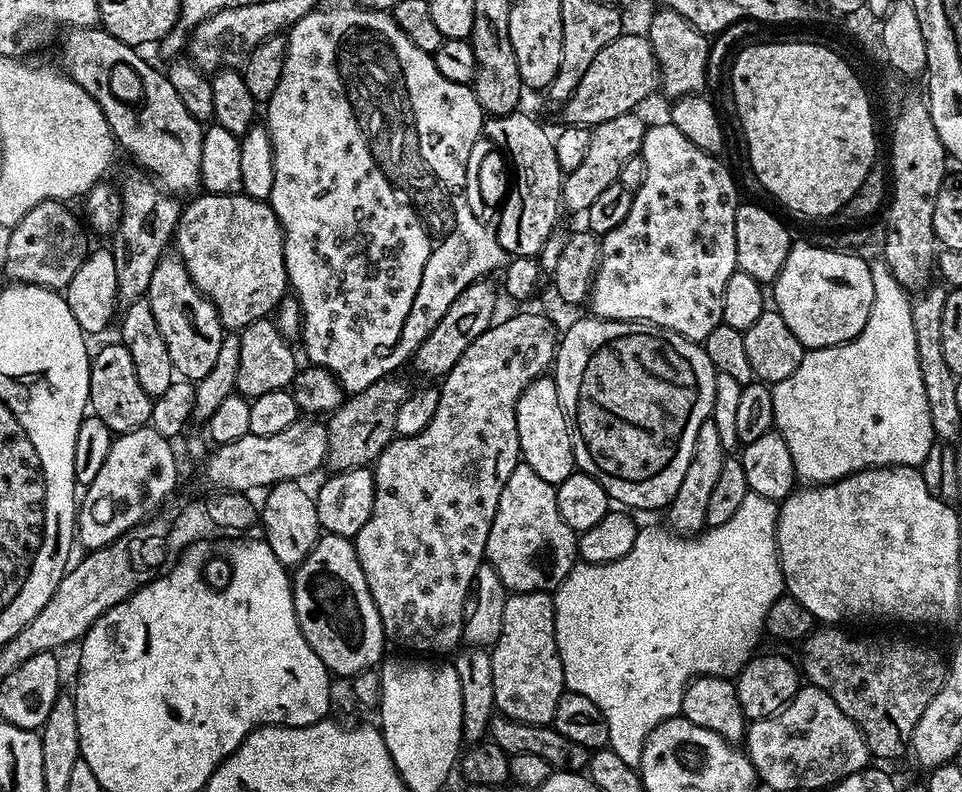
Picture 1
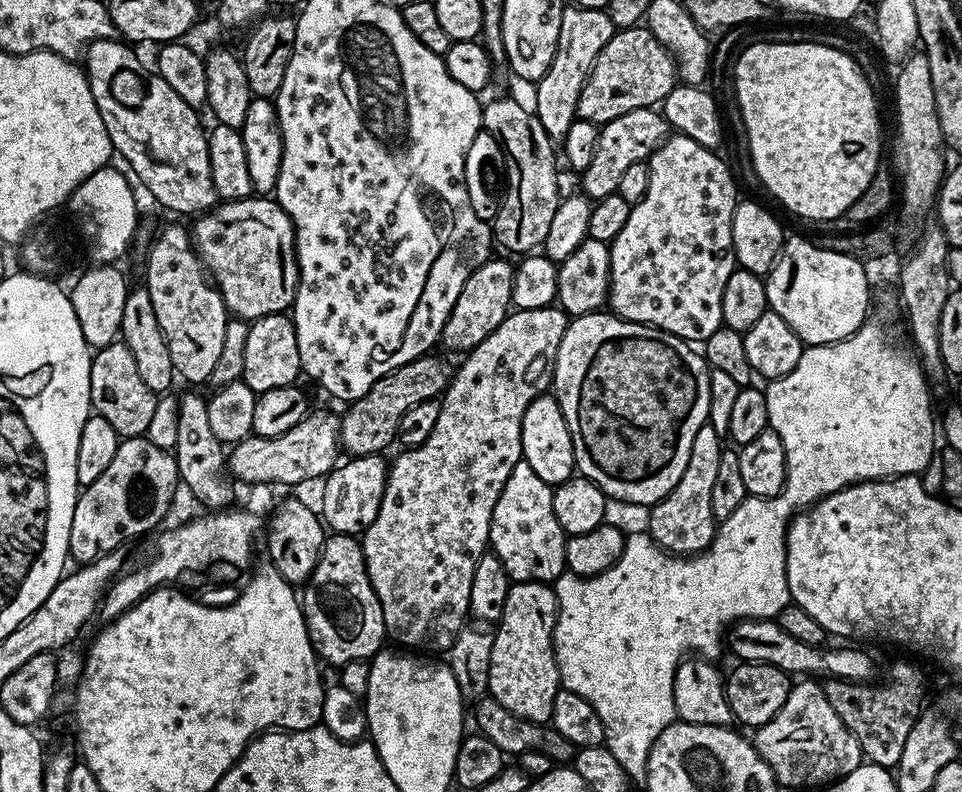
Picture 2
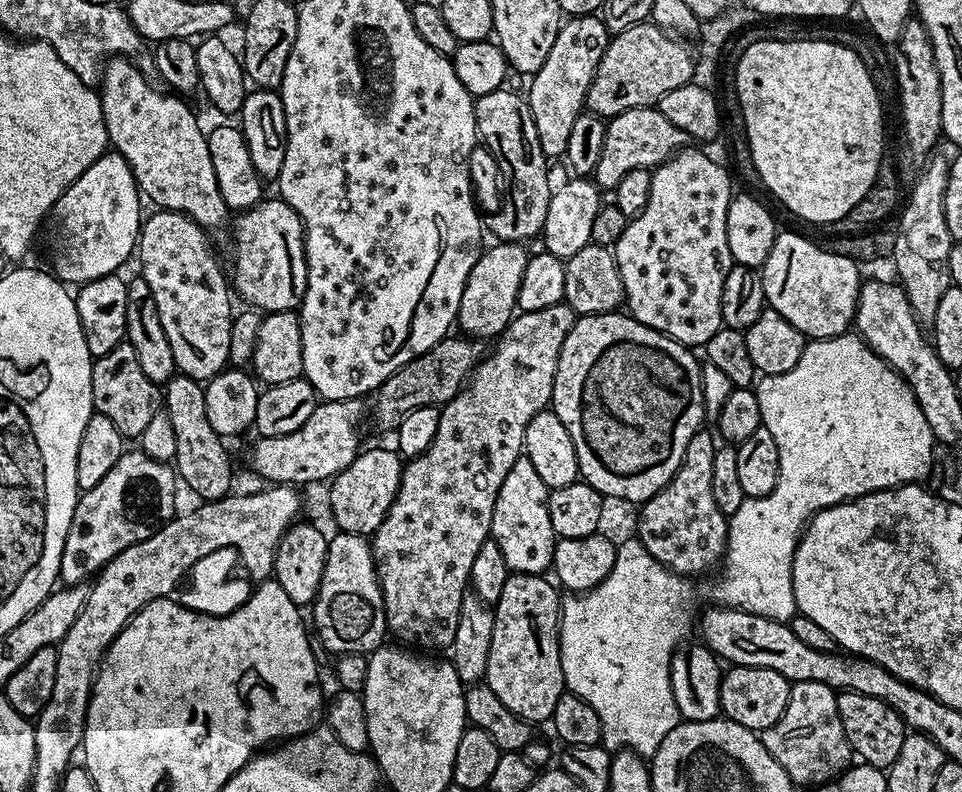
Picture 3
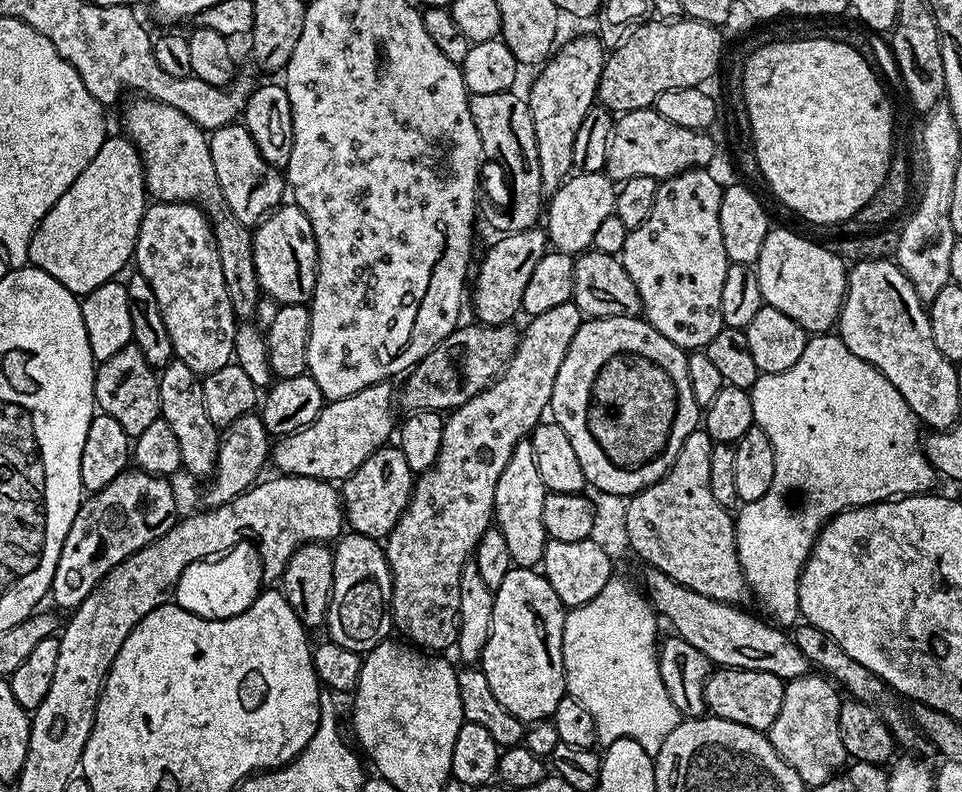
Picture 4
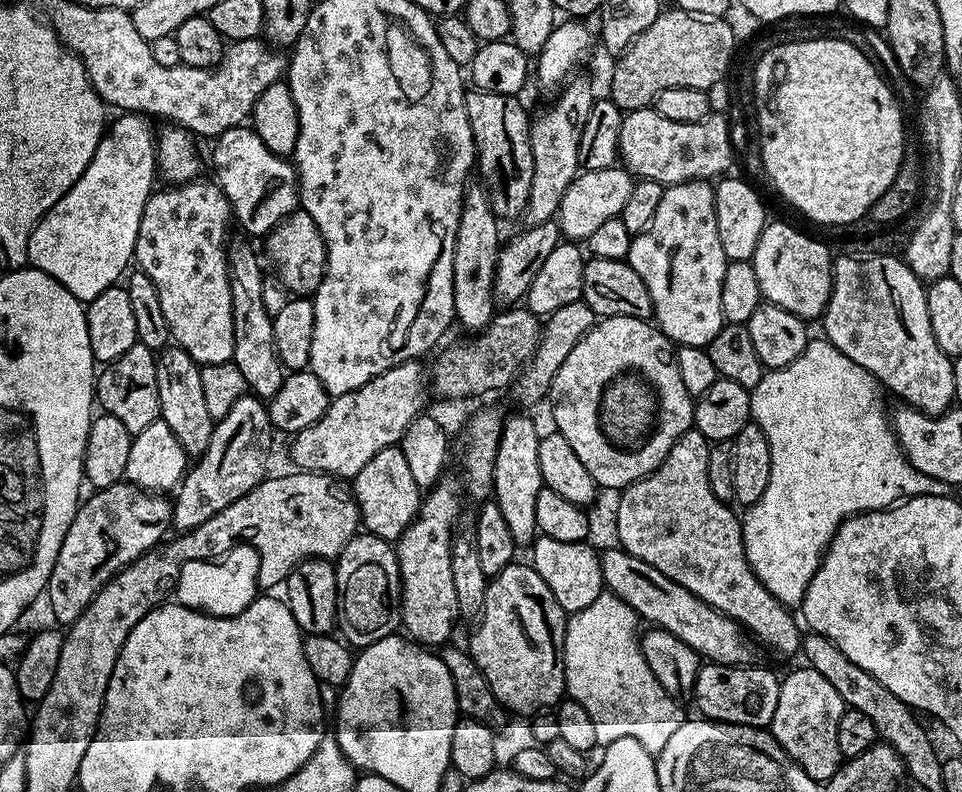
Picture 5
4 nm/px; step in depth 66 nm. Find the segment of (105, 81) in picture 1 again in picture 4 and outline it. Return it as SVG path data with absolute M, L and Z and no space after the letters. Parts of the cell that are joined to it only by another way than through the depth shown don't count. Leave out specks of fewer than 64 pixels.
M136 98L132 105L124 112L124 128L129 140L136 145L140 161L144 167L144 186L147 195L156 202L186 202L187 204L198 204L200 209L208 216L212 223L212 233L218 246L218 258L222 262L222 278L226 278L226 294L230 298L230 306L236 311L236 319L240 321L236 325L234 334L234 350L232 355L234 362L242 366L243 372L254 382L257 390L264 390L273 383L272 367L266 350L266 342L262 332L256 328L251 321L255 315L255 307L258 306L260 297L260 283L258 274L254 270L254 250L252 249L253 229L242 226L238 218L234 218L230 206L226 206L226 198L222 198L222 186L218 186L218 174L214 174L214 162L210 158L210 146L205 129L198 127L182 110L174 110L174 106L163 104L157 100L147 98Z

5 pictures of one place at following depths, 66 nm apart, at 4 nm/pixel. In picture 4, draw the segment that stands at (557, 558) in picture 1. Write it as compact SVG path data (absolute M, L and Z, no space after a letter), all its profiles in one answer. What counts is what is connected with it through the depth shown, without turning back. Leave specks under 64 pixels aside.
M522 439L514 454L510 454L510 462L506 462L506 470L502 470L502 478L498 478L498 486L494 490L494 524L506 538L513 565L536 568L543 561L544 547L549 541L542 526L542 502L545 495L542 474L538 474L538 462L534 462L531 439Z

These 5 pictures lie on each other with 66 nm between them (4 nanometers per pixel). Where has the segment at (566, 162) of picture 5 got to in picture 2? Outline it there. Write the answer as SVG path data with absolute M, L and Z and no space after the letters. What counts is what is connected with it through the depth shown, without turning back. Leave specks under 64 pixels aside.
M565 7L562 14L562 34L558 34L558 50L554 54L554 62L550 62L550 70L541 80L535 81L536 104L534 111L538 122L542 122L542 130L546 130L553 142L563 141L566 130L578 119L576 107L582 94L582 86L606 42L618 31L607 11L602 8Z

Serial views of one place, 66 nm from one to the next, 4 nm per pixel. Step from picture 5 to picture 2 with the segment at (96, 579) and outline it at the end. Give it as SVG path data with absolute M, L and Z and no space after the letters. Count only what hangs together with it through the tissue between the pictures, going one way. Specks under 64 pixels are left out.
M147 435L121 439L118 450L114 450L110 466L106 466L105 472L76 497L74 522L70 522L68 555L73 561L76 560L77 565L89 564L107 552L123 549L125 547L123 544L127 540L136 540L147 532L155 533L165 523L163 520L167 518L168 511L172 508L172 499L176 496L176 484L178 488L180 480L180 472L176 469L177 457L172 455L169 449L154 446L154 442L150 442Z

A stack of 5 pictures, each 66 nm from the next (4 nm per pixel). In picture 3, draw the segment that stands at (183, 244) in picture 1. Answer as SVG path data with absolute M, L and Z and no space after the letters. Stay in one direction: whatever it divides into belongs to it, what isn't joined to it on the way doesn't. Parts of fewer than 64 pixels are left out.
M265 198L247 212L239 213L231 232L235 295L265 314L299 309L306 294L308 259L304 253L304 223L293 208L285 200Z

